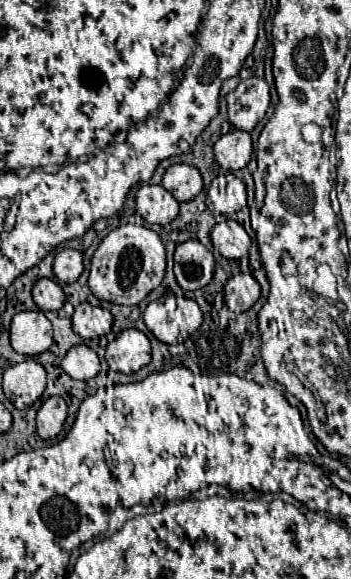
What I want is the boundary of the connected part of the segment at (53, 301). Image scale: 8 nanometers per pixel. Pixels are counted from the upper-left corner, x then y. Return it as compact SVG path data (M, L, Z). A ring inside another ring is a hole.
M38 279L32 289L32 297L42 311L60 311L66 303L66 295L54 279Z

